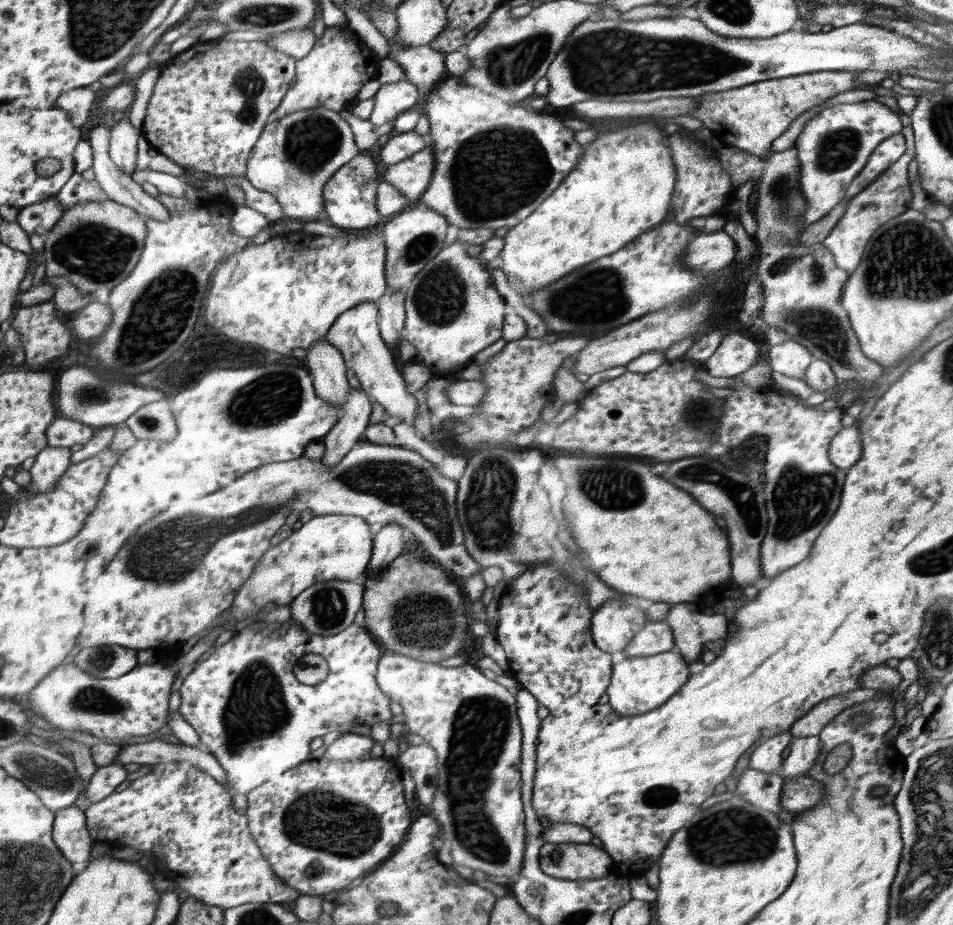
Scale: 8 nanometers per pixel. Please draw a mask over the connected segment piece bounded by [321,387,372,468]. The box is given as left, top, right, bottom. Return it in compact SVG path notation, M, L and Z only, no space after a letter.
M350 387L338 423L322 440L325 452L321 462L326 468L332 468L334 464L340 463L355 446L358 437L365 432L372 410L371 399L364 389Z

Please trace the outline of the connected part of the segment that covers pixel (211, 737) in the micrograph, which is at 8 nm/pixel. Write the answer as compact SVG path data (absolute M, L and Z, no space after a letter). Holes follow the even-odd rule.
M269 617L263 620L245 622L237 628L237 633L232 636L227 643L211 649L211 651L196 664L193 671L185 677L179 690L180 695L182 695L182 703L178 712L186 719L186 722L192 725L196 734L198 734L201 747L210 751L214 755L214 758L218 760L218 764L220 764L222 770L226 772L228 784L230 784L234 790L238 790L238 792L247 795L250 790L254 790L254 788L260 786L260 784L264 784L266 780L270 780L273 776L278 776L285 770L290 770L290 768L294 768L298 766L298 764L302 764L302 762L310 760L310 742L312 742L314 738L324 736L328 734L328 732L348 733L357 724L372 725L383 720L388 723L390 722L393 716L392 712L390 712L391 701L387 698L388 696L378 688L378 682L376 682L376 671L381 656L382 650L380 650L380 646L374 642L374 638L372 638L370 632L368 632L364 626L356 625L355 623L346 627L342 632L334 634L334 636L324 637L318 634L311 634L308 630L304 630L304 628L293 619L279 623ZM306 654L318 654L327 662L329 668L328 676L320 682L320 684L308 686L307 684L298 682L298 679L294 676L293 668L295 662Z

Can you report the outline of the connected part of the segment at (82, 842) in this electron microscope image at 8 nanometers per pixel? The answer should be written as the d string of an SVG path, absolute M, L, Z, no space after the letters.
M75 804L56 811L53 823L53 841L71 862L84 862L90 858L94 845L90 835L86 811Z

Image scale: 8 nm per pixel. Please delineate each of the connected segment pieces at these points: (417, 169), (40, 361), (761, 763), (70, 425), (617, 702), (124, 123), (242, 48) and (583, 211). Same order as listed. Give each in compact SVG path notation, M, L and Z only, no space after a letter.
M430 142L416 154L396 164L388 165L384 172L384 180L406 196L408 204L403 210L419 203L422 194L430 185L434 165L434 150Z
M53 300L32 305L30 308L22 306L14 308L14 310L17 312L14 312L13 319L10 319L10 325L20 335L20 346L26 352L25 365L30 368L38 368L38 366L44 366L50 362L52 358L60 356L60 352L66 354L68 344L70 344L71 331L56 317L57 310Z
M789 730L762 740L750 756L749 768L764 774L779 773L783 765L782 752L791 744L790 740L793 740L793 736Z
M59 416L46 430L46 439L50 448L68 448L76 444L85 445L95 431L82 422Z
M675 650L661 652L652 656L634 656L634 658L620 658L620 661L613 664L610 684L606 694L610 697L607 704L612 706L619 716L638 715L648 712L661 706L670 696L674 695L688 677L690 672L695 670L694 665L690 665L684 656Z
M122 118L110 129L109 156L120 171L128 175L136 172L136 142L140 138L140 130L134 128L129 118Z
M224 37L210 41L197 40L194 45L184 52L171 57L161 68L160 77L153 89L153 94L150 96L148 106L146 106L146 117L144 117L144 122L142 123L144 138L148 140L150 148L154 148L159 153L160 159L168 156L170 160L183 167L184 170L196 169L196 171L210 173L210 175L244 177L246 176L248 159L258 137L261 135L262 130L264 130L264 126L270 121L270 115L278 108L278 105L282 102L282 97L287 94L287 91L296 79L295 66L296 60L294 60L294 57L278 51L274 45L268 45L264 41L230 41L224 39Z
M651 120L614 132L600 131L594 142L584 145L586 150L580 162L562 180L562 184L539 204L530 217L510 227L500 251L500 260L504 262L502 270L522 282L526 292L546 288L576 268L618 252L638 234L646 232L650 226L661 224L667 217L676 184L676 164L670 158L670 148L662 144L662 136L655 123L656 120Z

